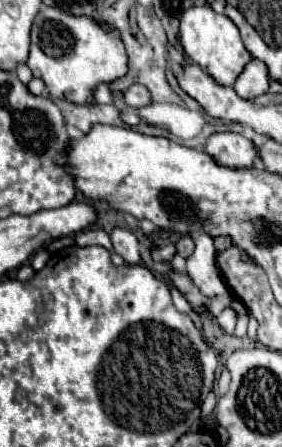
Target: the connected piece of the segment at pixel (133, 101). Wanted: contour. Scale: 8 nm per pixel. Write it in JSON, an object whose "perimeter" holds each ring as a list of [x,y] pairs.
{"perimeter":[[[131,85],[129,91],[125,93],[125,103],[129,107],[137,107],[139,109],[139,107],[151,105],[153,99],[151,99],[151,93],[149,93],[149,89],[145,85]]]}

